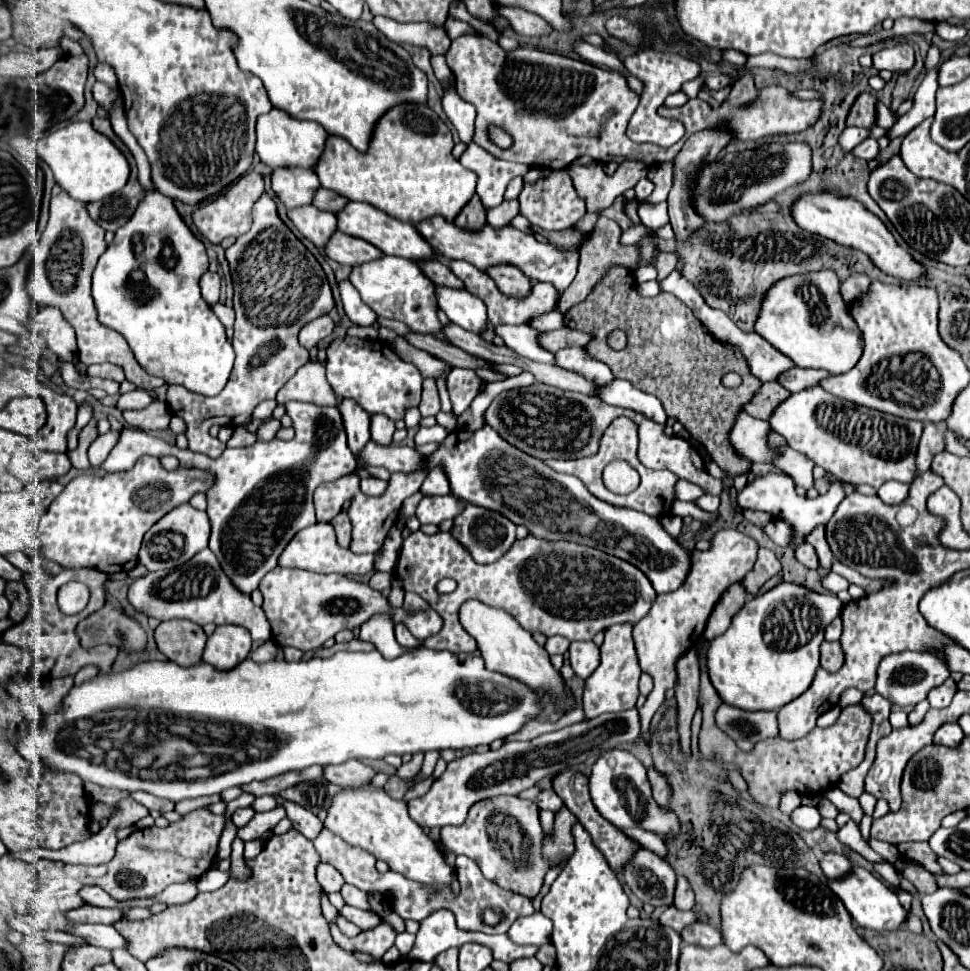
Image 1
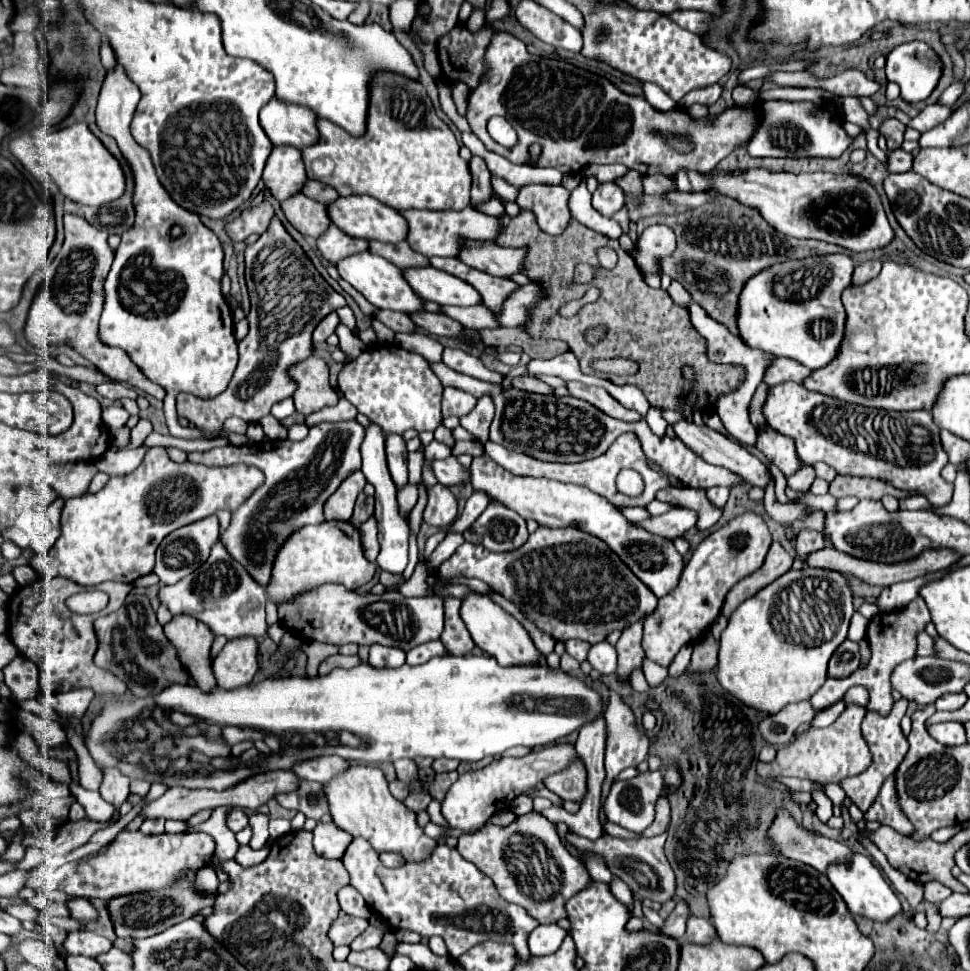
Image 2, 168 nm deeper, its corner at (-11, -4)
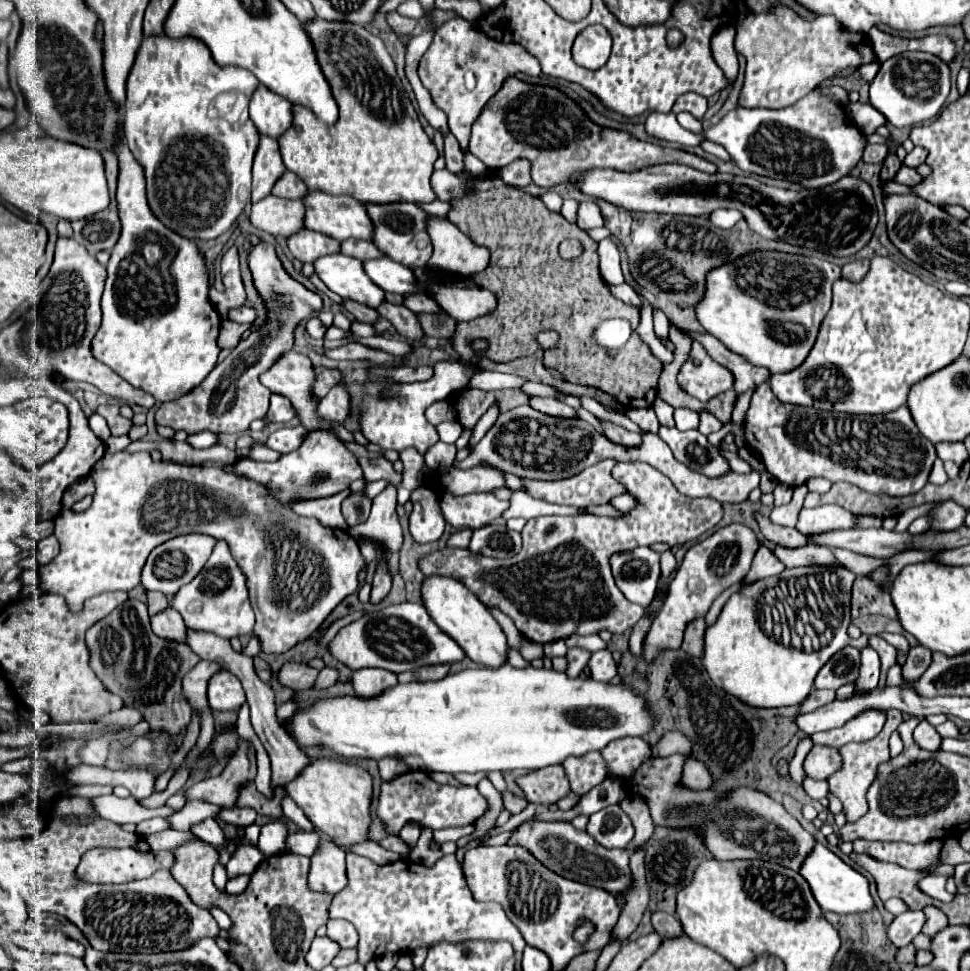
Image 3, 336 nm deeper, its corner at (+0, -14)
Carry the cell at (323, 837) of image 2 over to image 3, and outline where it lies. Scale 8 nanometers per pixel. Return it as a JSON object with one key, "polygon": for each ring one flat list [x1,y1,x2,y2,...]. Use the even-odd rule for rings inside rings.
{"polygon":[[323,840,317,854,311,858,309,888,325,894,339,894,347,886,345,852,331,840]]}

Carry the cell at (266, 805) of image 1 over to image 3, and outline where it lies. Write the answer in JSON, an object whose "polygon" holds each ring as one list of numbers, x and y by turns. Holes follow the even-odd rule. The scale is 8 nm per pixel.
{"polygon":[[241,844,237,848,237,852,231,856,229,864,225,866,227,868,227,878,237,878,241,874,253,874,261,860,263,860,263,854,255,846]]}

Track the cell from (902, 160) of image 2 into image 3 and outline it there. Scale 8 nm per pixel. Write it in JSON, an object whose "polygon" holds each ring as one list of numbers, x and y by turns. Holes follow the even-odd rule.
{"polygon":[[901,166,901,170,899,170,897,176,895,176,895,182,905,184,905,186,915,186,915,184,919,184,921,180,923,180,923,176,921,176,917,170,905,168,905,166]]}

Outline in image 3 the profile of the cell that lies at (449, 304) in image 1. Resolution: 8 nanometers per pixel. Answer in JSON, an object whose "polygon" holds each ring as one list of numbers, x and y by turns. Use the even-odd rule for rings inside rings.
{"polygon":[[383,256,381,260,365,260,363,270,385,292,397,292,403,296,417,290,413,272,387,256]]}

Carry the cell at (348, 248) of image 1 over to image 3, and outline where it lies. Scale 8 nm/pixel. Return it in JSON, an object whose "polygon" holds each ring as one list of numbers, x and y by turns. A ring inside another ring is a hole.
{"polygon":[[307,228,291,234,287,238,287,246,291,254,301,262,313,262,319,256,339,252,339,242,331,236,323,236,321,232,311,232]]}

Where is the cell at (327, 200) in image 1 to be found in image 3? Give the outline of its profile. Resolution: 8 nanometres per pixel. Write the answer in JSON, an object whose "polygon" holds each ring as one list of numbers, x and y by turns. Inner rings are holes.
{"polygon":[[285,172,273,188,273,194,279,198,287,198,287,200,301,200,307,194,307,186,303,184,303,180,299,180,299,176,293,176,293,172]]}

